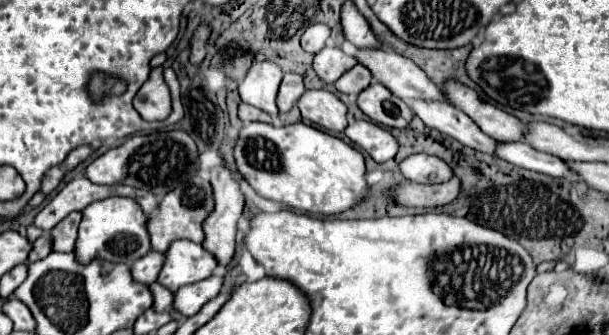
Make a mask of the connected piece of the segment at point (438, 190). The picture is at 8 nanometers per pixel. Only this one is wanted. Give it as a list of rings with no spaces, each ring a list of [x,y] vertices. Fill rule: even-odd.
[[[453,177],[437,185],[405,183],[393,191],[393,197],[397,203],[409,205],[409,207],[439,207],[457,199],[459,191],[461,191],[461,181]]]

